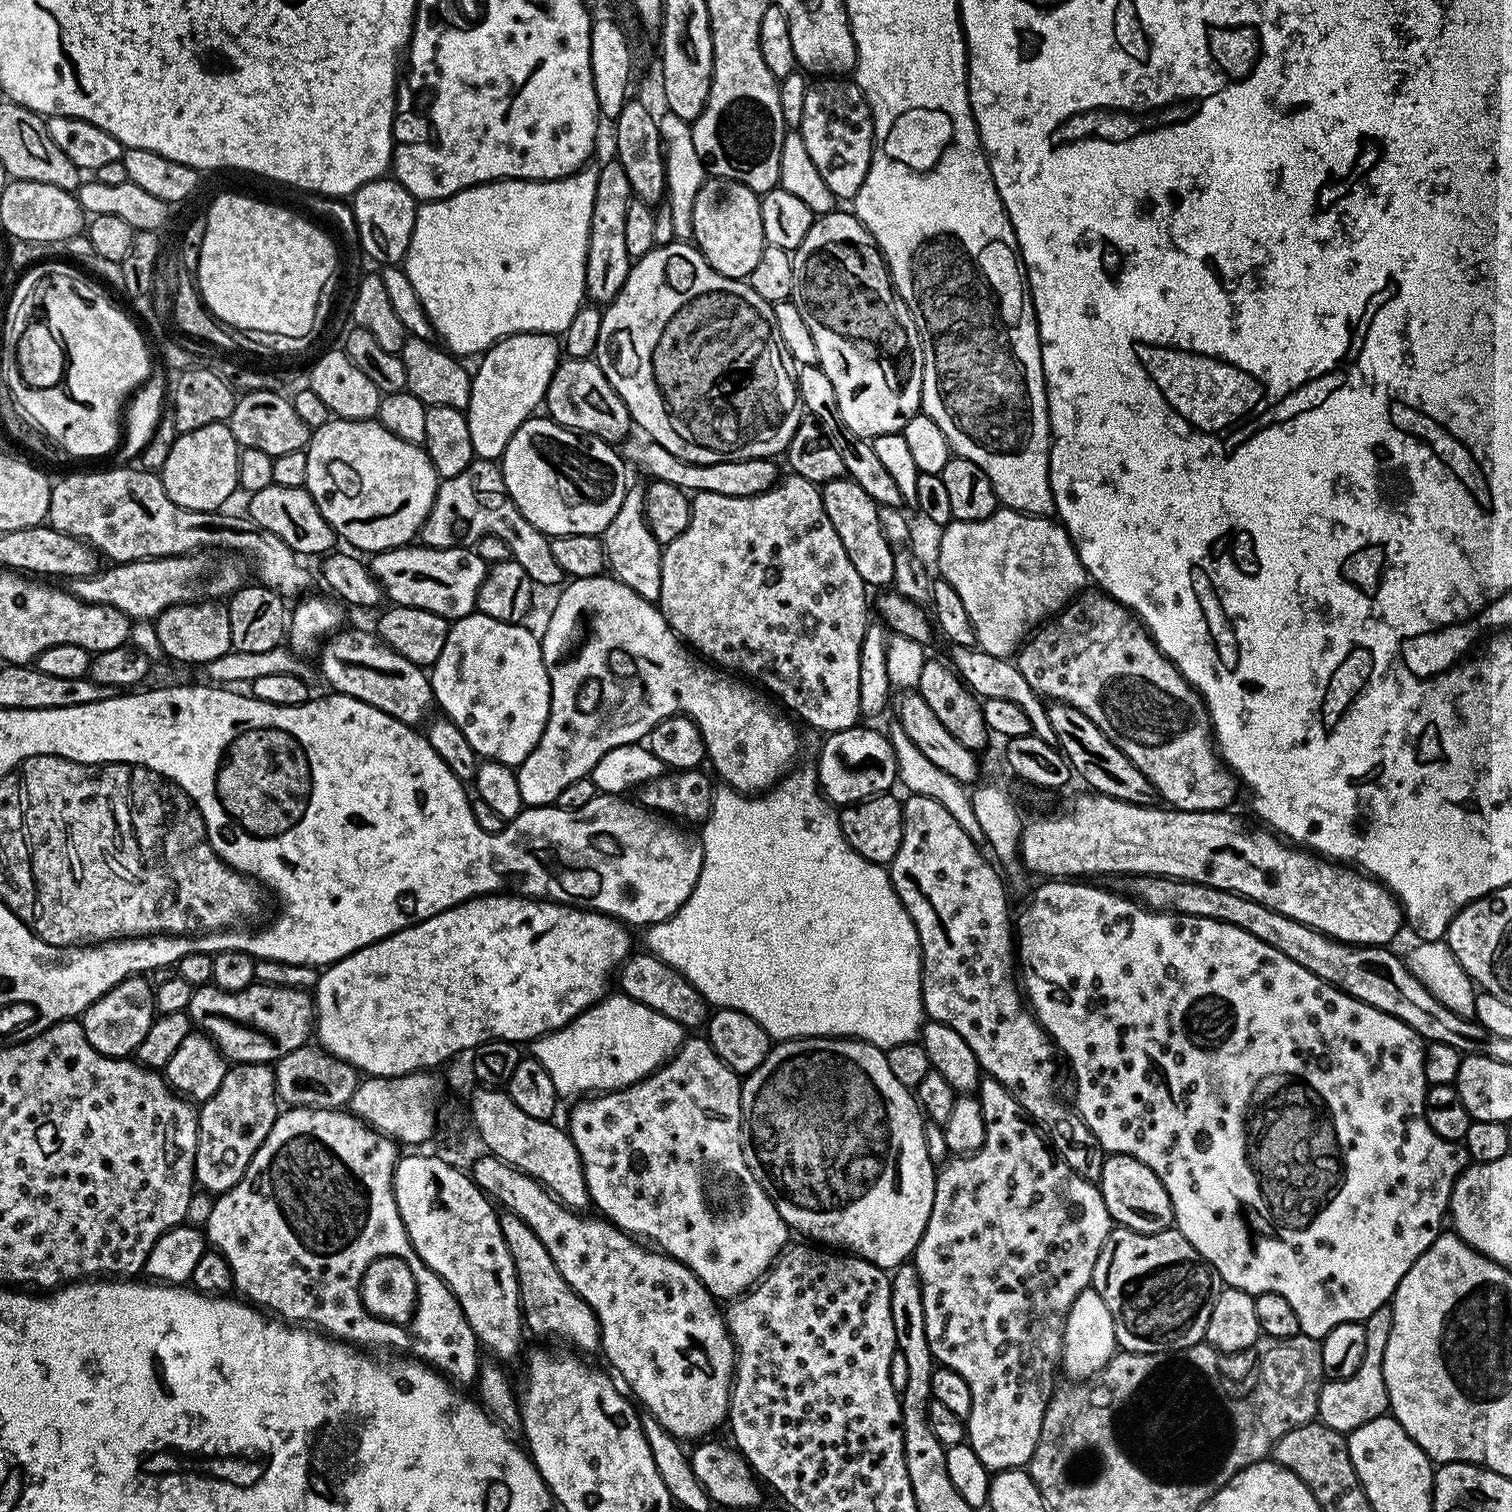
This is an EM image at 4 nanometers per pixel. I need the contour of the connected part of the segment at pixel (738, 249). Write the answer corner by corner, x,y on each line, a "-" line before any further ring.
705,179
693,202
692,240
708,265
718,270
718,274
726,274
735,280
747,278
750,270
754,270
758,263
758,258
762,258
766,243
758,193
742,182

